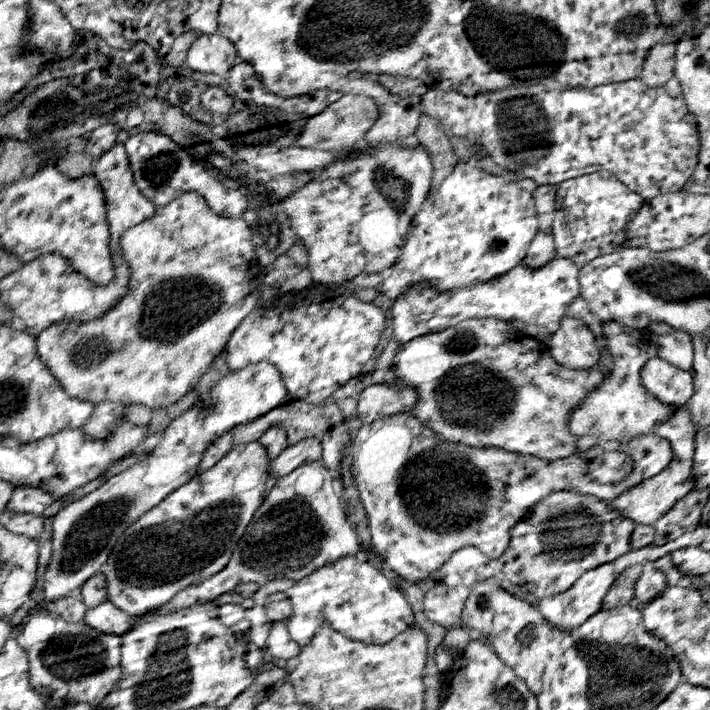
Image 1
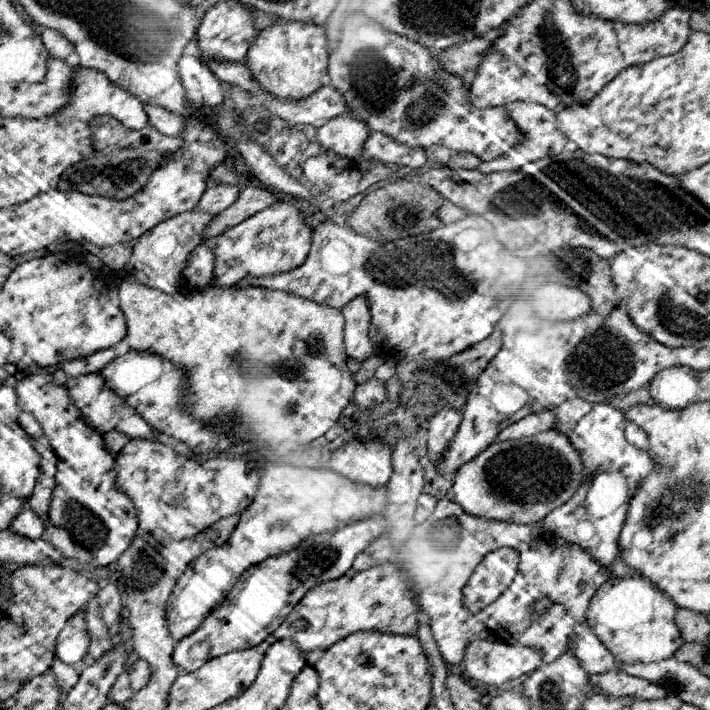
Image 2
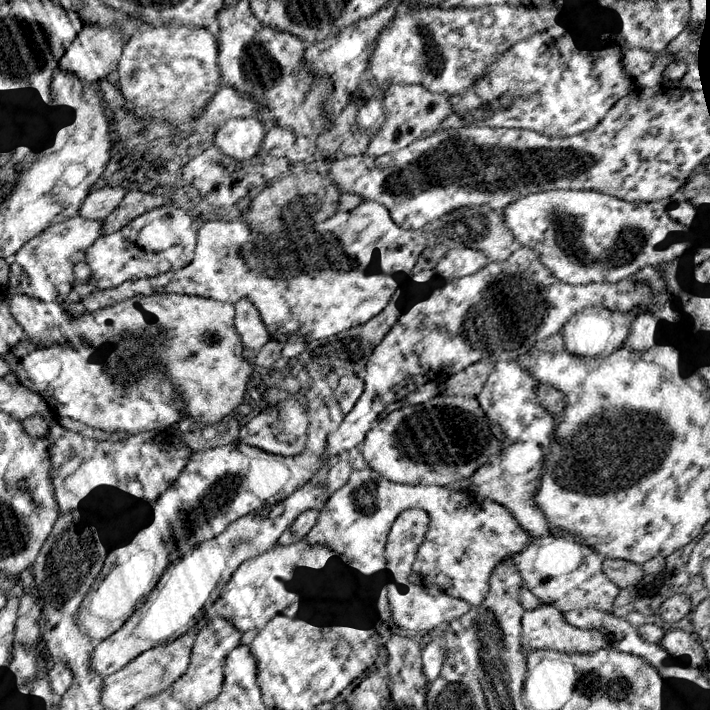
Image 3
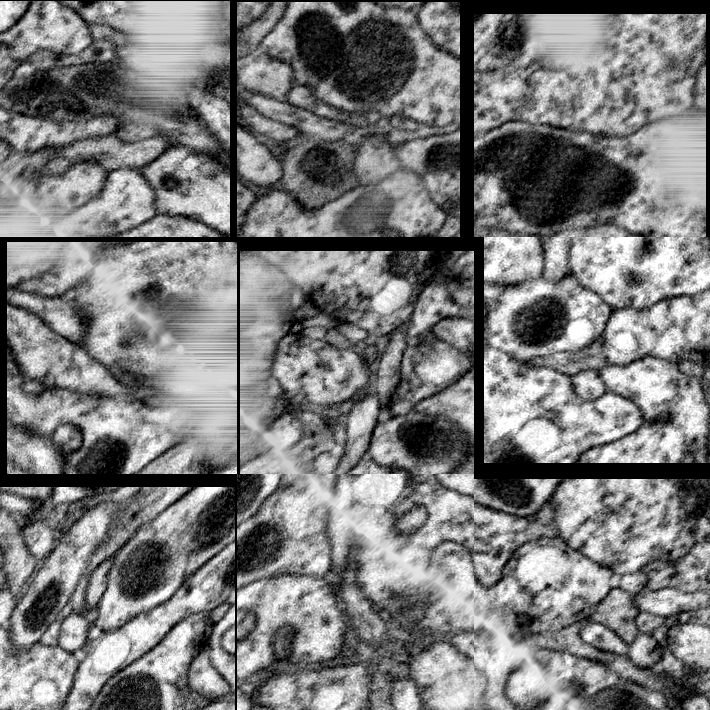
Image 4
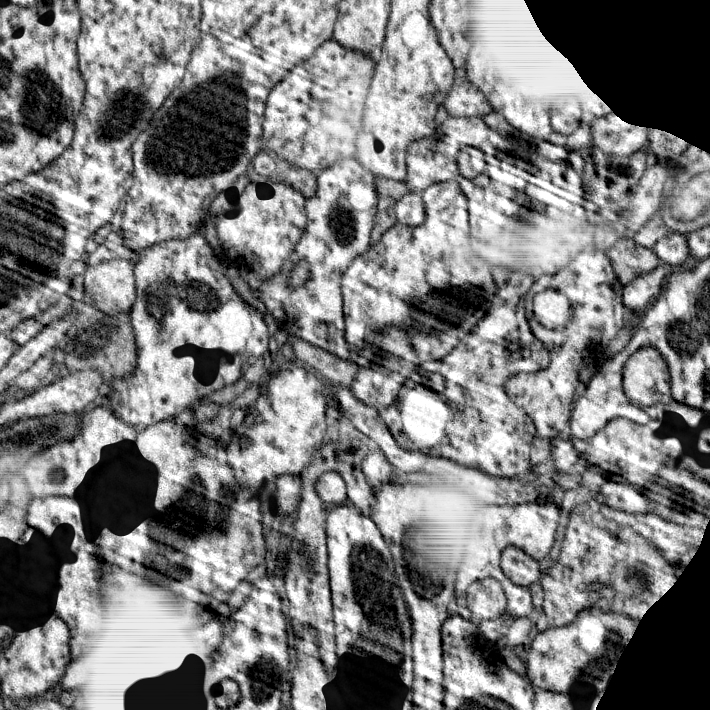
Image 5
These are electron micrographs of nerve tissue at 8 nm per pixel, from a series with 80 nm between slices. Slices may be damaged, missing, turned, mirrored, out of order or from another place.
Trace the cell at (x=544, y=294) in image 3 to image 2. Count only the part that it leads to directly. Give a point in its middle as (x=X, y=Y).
(x=543, y=363)

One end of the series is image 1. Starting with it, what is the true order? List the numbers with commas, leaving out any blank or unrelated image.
1, 5, 4, 2, 3

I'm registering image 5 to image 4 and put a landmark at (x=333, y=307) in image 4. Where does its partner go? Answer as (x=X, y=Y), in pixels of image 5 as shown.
(x=219, y=387)

